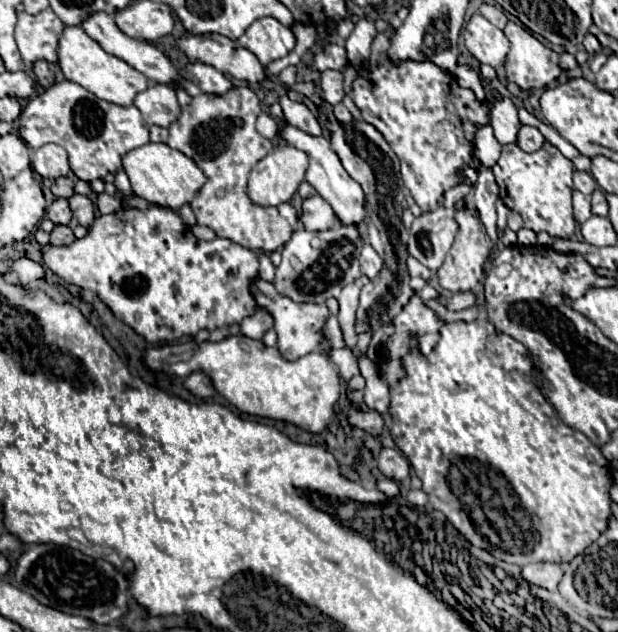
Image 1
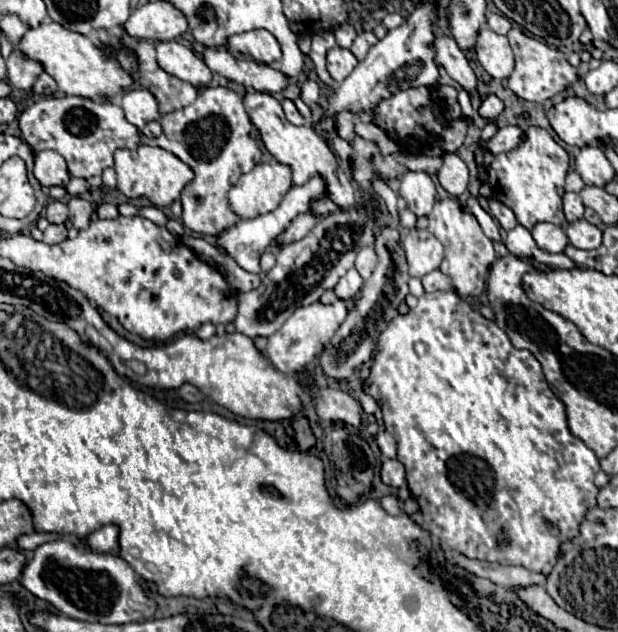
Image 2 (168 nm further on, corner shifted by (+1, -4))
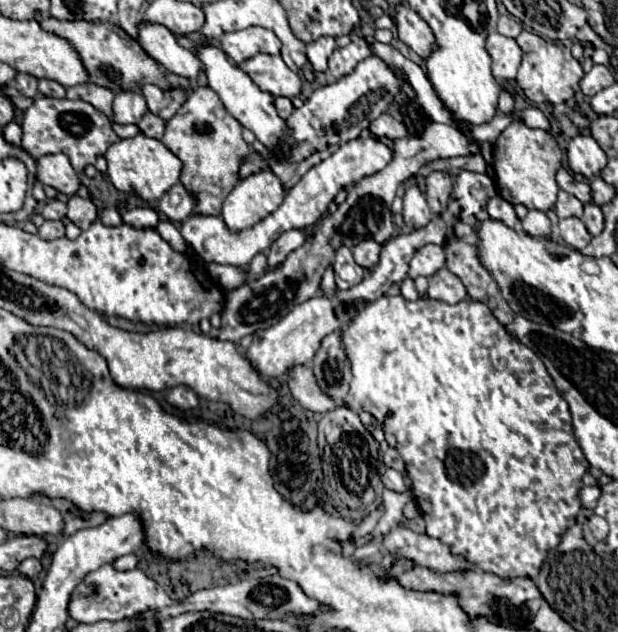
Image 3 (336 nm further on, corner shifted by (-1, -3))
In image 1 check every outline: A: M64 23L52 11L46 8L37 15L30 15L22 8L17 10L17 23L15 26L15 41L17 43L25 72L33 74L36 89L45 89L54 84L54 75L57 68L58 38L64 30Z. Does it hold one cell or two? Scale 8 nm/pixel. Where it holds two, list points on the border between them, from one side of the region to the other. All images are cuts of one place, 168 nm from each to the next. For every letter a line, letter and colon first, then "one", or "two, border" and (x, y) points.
A: two, border (56, 63), (40, 59), (32, 67), (32, 72)

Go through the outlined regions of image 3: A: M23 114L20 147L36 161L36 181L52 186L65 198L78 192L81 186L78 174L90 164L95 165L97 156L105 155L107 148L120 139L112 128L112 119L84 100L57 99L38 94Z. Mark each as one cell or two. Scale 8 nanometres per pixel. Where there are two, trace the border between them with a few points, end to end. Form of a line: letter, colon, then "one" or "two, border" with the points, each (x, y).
A: two, border (36, 161), (42, 155), (61, 152), (78, 173)

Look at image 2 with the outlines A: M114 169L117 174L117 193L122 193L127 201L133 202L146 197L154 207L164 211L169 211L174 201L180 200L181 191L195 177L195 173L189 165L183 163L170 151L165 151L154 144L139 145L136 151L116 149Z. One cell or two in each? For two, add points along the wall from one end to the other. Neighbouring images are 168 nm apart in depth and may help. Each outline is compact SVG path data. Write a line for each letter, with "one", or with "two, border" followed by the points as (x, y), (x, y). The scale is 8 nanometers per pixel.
A: one

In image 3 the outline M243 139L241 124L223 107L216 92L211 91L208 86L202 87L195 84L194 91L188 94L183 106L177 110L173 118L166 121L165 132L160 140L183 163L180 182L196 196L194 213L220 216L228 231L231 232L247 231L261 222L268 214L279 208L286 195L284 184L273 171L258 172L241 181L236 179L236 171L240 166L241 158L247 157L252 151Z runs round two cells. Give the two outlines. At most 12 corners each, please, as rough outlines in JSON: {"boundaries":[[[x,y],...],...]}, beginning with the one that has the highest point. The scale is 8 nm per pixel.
{"boundaries":[[[195,84],[160,141],[183,163],[194,213],[220,216],[252,151]],[[273,171],[238,181],[221,207],[228,231],[261,222],[285,199]]]}

